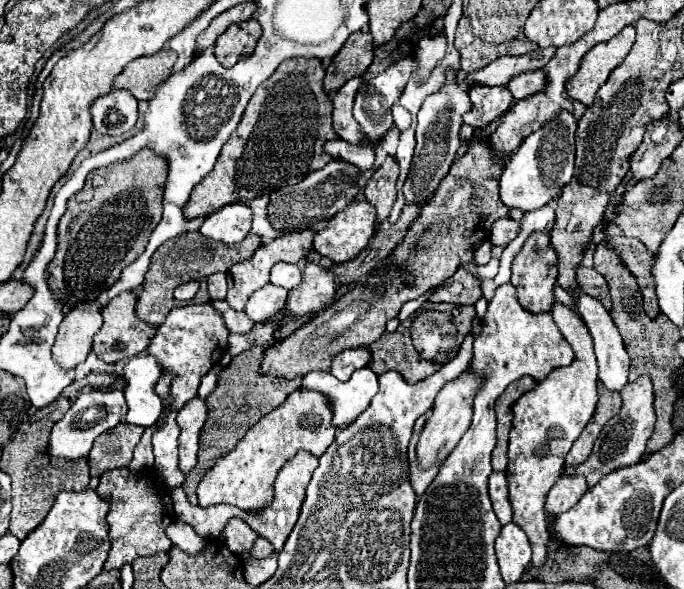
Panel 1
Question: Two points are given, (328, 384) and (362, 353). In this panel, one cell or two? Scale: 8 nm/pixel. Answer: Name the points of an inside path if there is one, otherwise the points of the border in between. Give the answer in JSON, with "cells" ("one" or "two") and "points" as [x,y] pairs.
{"cells":"two","points":[[329,372],[332,375],[334,375],[336,379],[346,382],[358,369],[368,366]]}

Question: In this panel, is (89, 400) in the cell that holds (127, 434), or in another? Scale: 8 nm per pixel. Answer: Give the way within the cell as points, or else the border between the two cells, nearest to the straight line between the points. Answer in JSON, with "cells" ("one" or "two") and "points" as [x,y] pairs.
{"cells":"two","points":[[87,458],[92,445],[100,435],[103,435],[106,431],[111,431],[116,425],[125,422]]}

